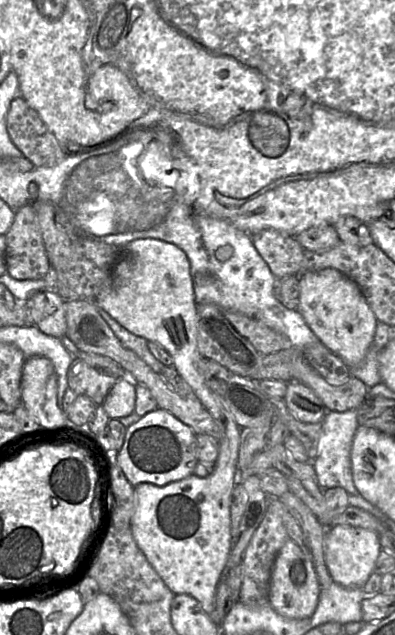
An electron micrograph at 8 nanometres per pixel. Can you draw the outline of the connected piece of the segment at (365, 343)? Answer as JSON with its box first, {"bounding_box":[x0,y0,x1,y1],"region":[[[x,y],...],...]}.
{"bounding_box":[297,268,378,366],"region":[[[325,268],[300,275],[297,311],[308,327],[330,351],[349,366],[363,362],[374,338],[378,320],[367,304],[360,287],[340,271]]]}

